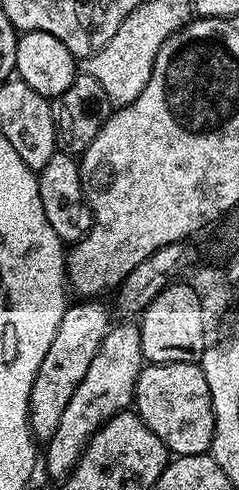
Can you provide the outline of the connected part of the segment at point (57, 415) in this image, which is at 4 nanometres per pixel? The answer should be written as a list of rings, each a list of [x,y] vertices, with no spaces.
[[[96,298],[69,303],[67,310],[62,314],[62,322],[58,322],[58,334],[54,334],[54,342],[50,342],[50,350],[46,358],[42,358],[42,366],[38,370],[38,378],[34,378],[34,386],[30,394],[28,417],[32,434],[37,441],[47,442],[54,438],[54,432],[58,430],[58,422],[62,422],[66,402],[74,398],[74,390],[78,390],[82,378],[86,378],[86,370],[90,370],[90,362],[94,362],[94,354],[98,354],[108,329],[113,327],[114,320],[110,315],[109,305],[107,308],[100,303],[104,302]]]

